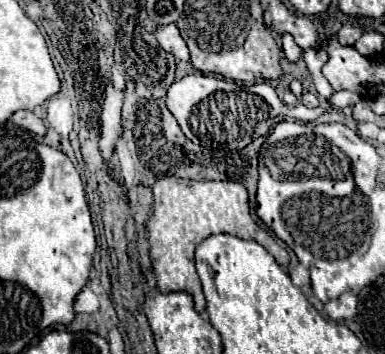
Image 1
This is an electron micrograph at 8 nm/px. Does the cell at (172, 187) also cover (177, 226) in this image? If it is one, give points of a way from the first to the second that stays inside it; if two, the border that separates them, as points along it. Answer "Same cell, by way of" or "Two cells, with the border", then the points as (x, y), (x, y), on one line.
Same cell, by way of (176, 207)

